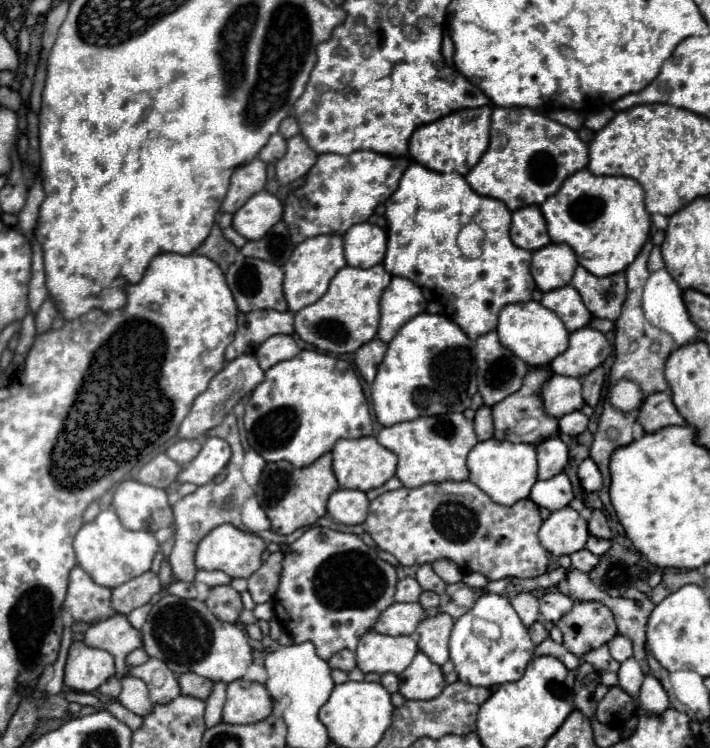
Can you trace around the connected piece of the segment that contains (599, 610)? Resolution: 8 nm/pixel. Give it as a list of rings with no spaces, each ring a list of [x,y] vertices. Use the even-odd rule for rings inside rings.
[[[576,602],[556,626],[562,630],[564,648],[574,656],[584,656],[618,634],[614,614],[600,602]]]

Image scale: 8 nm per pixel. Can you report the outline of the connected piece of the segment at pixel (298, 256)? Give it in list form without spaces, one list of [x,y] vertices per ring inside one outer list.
[[[326,234],[326,236],[314,236],[300,242],[294,248],[290,260],[284,264],[284,296],[288,302],[288,310],[298,312],[308,304],[314,304],[316,300],[320,300],[320,296],[324,296],[324,292],[328,290],[332,276],[336,276],[336,272],[344,266],[346,266],[346,260],[342,250],[342,236]]]

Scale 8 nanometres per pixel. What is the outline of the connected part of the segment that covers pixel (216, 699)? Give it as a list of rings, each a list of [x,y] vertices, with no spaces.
[[[216,682],[214,690],[212,690],[212,696],[206,700],[206,726],[208,728],[212,728],[212,726],[222,722],[224,700],[226,700],[226,684],[224,682]]]

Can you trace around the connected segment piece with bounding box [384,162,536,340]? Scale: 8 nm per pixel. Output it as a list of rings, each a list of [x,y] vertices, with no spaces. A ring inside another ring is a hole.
[[[412,162],[412,164],[406,168],[406,172],[402,174],[398,190],[396,190],[396,192],[388,198],[388,202],[386,202],[386,220],[388,220],[388,252],[386,252],[386,258],[384,258],[384,268],[386,268],[392,276],[404,276],[404,278],[412,280],[412,282],[418,284],[418,286],[430,288],[430,290],[438,296],[438,302],[444,306],[446,316],[452,318],[452,320],[456,320],[456,324],[460,324],[460,328],[464,328],[464,332],[468,332],[468,336],[470,336],[472,340],[476,340],[476,338],[482,336],[484,332],[492,332],[492,330],[496,330],[498,314],[500,314],[500,310],[502,310],[504,306],[508,306],[508,304],[518,304],[518,302],[528,302],[528,300],[532,298],[534,288],[536,288],[536,284],[534,284],[534,280],[532,280],[532,274],[530,274],[530,258],[532,258],[532,252],[522,250],[522,248],[516,248],[516,246],[512,244],[512,240],[510,240],[510,222],[512,222],[512,220],[510,220],[510,218],[512,218],[512,212],[506,208],[504,202],[500,202],[500,200],[492,200],[492,198],[488,198],[488,196],[480,196],[480,194],[476,194],[476,192],[468,186],[468,182],[466,182],[464,176],[460,176],[460,174],[456,174],[456,172],[452,172],[452,174],[432,172],[432,170],[424,168],[422,164]],[[466,224],[478,224],[478,226],[486,232],[486,236],[482,238],[482,256],[476,258],[476,260],[466,258],[466,256],[462,254],[462,250],[458,248],[458,244],[456,244],[456,234],[458,234],[460,228],[466,226]]]

